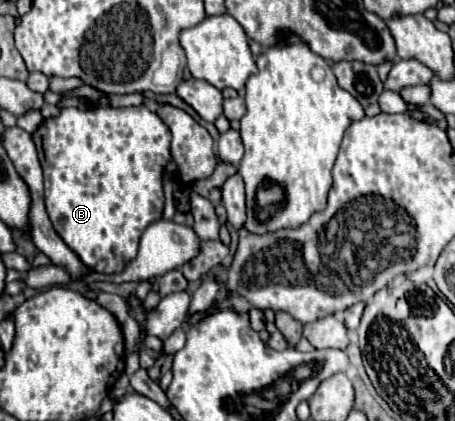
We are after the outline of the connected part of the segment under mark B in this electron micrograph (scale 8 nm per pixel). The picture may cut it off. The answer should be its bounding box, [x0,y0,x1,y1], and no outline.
[32,107,170,275]

